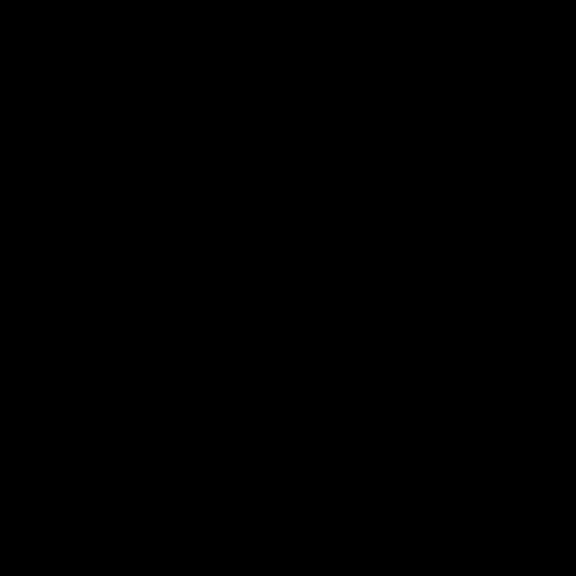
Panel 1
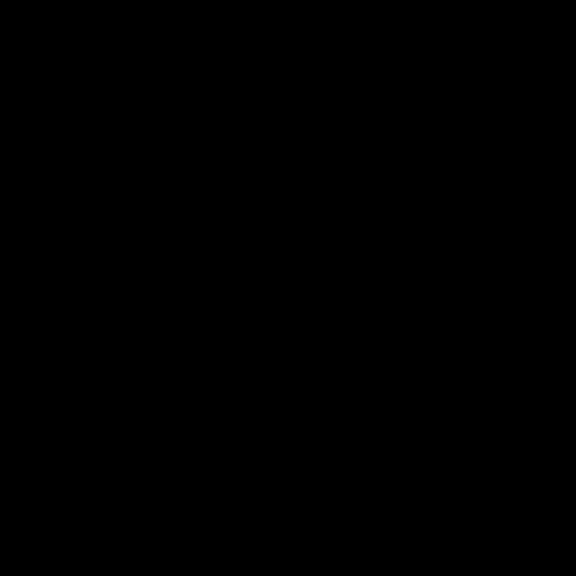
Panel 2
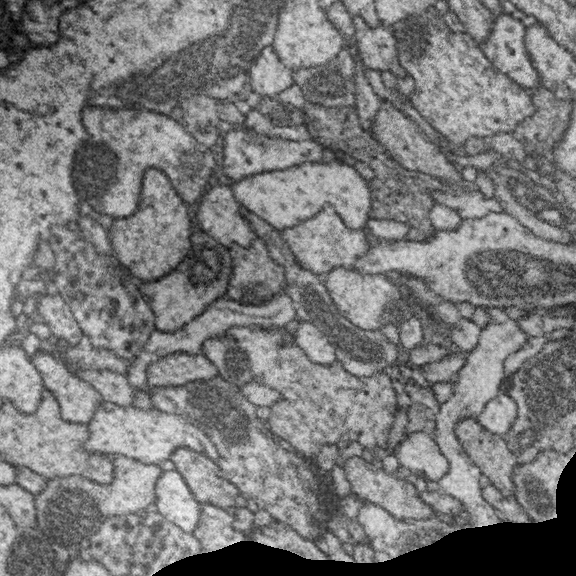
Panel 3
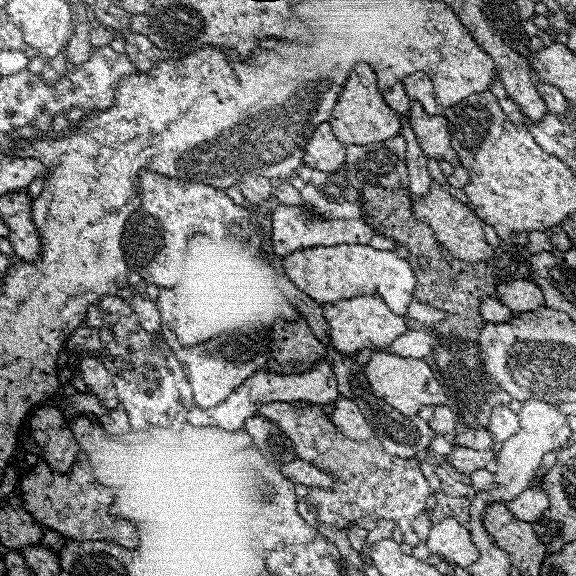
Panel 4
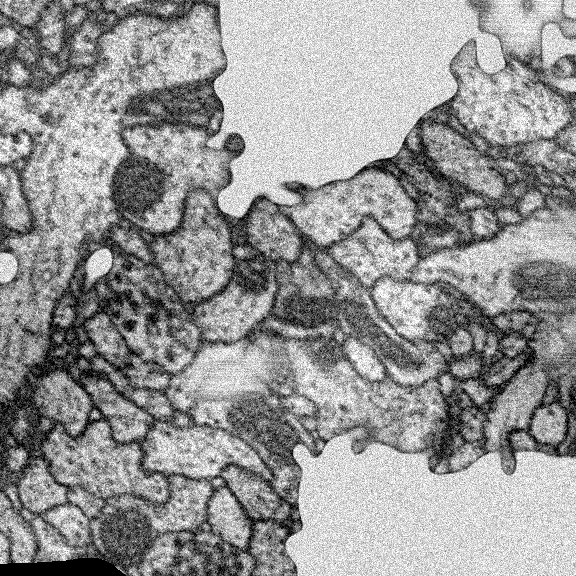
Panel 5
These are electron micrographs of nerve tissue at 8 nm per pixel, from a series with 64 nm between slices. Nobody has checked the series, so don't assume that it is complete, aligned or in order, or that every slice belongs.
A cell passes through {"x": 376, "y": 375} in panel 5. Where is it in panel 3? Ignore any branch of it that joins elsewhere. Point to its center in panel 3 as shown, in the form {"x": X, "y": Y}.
{"x": 319, "y": 350}

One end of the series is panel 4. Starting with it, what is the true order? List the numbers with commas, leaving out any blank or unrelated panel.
4, 3, 5

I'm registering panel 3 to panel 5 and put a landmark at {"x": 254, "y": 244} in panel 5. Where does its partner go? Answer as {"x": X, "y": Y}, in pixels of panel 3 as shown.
{"x": 211, "y": 228}

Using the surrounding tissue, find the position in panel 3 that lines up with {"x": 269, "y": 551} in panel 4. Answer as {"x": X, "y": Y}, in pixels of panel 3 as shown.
{"x": 238, "y": 476}

